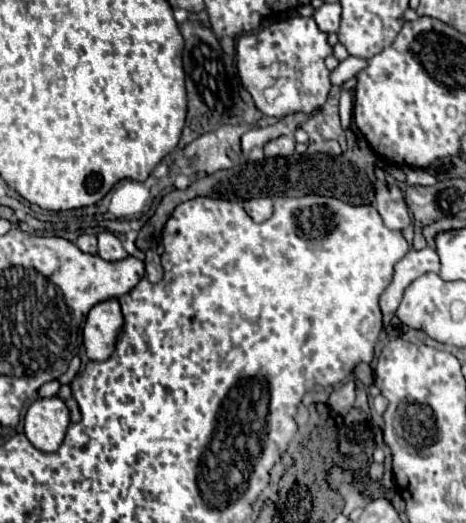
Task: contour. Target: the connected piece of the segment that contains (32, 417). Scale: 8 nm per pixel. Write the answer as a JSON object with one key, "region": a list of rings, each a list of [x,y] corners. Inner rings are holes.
{"region":[[[60,397],[38,399],[24,417],[24,433],[40,451],[56,451],[70,425],[70,409]]]}

